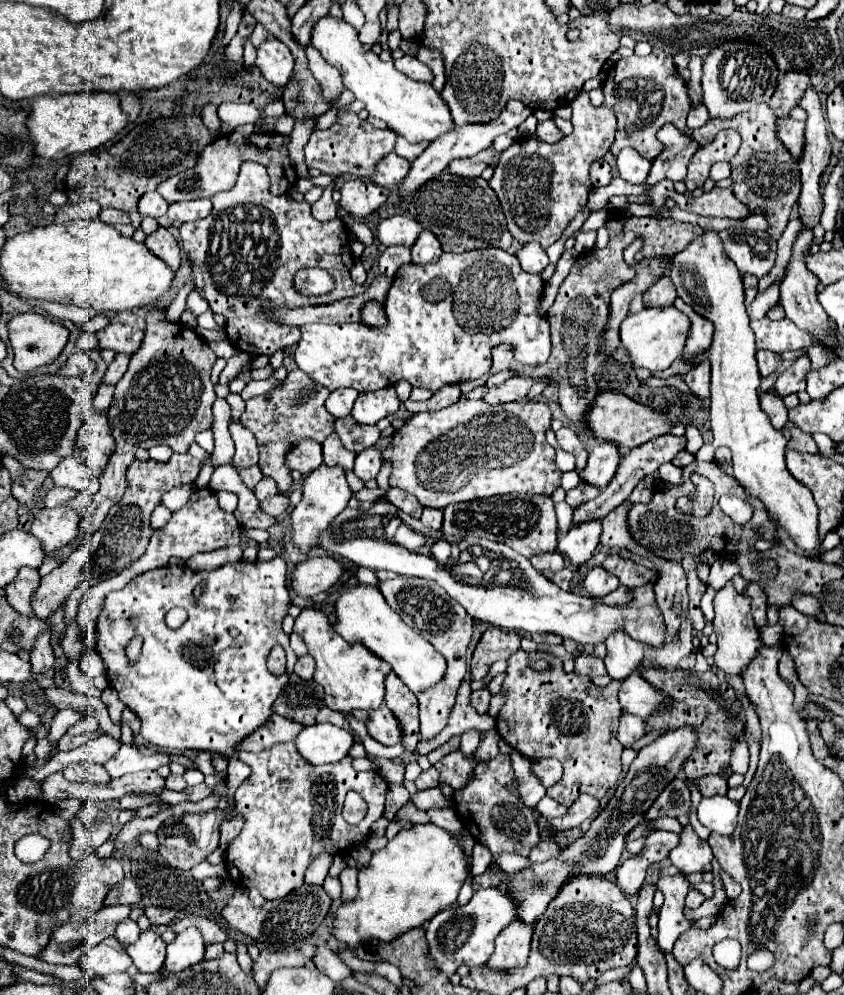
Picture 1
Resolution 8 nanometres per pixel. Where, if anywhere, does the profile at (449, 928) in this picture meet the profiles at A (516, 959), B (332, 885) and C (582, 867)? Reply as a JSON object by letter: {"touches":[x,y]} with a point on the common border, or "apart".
{"A":{"touches":[496,937]},"B":"apart","C":{"touches":[513,898]}}

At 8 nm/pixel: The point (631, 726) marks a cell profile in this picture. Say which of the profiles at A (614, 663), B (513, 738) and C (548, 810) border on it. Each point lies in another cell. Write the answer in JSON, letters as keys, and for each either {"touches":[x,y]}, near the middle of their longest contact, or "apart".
{"A":"apart","B":{"touches":[616,731]},"C":"apart"}

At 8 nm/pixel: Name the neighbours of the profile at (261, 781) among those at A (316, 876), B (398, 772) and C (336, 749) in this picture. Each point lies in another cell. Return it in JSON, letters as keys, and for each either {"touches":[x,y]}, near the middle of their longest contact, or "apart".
{"A":{"touches":[312,859]},"B":{"touches":[382,777]},"C":{"touches":[314,763]}}

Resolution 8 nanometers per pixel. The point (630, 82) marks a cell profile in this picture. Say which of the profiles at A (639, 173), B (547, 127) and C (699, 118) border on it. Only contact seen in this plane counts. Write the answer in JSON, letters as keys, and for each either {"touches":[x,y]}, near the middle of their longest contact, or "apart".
{"A":{"touches":[635,151]},"B":"apart","C":{"touches":[687,115]}}

